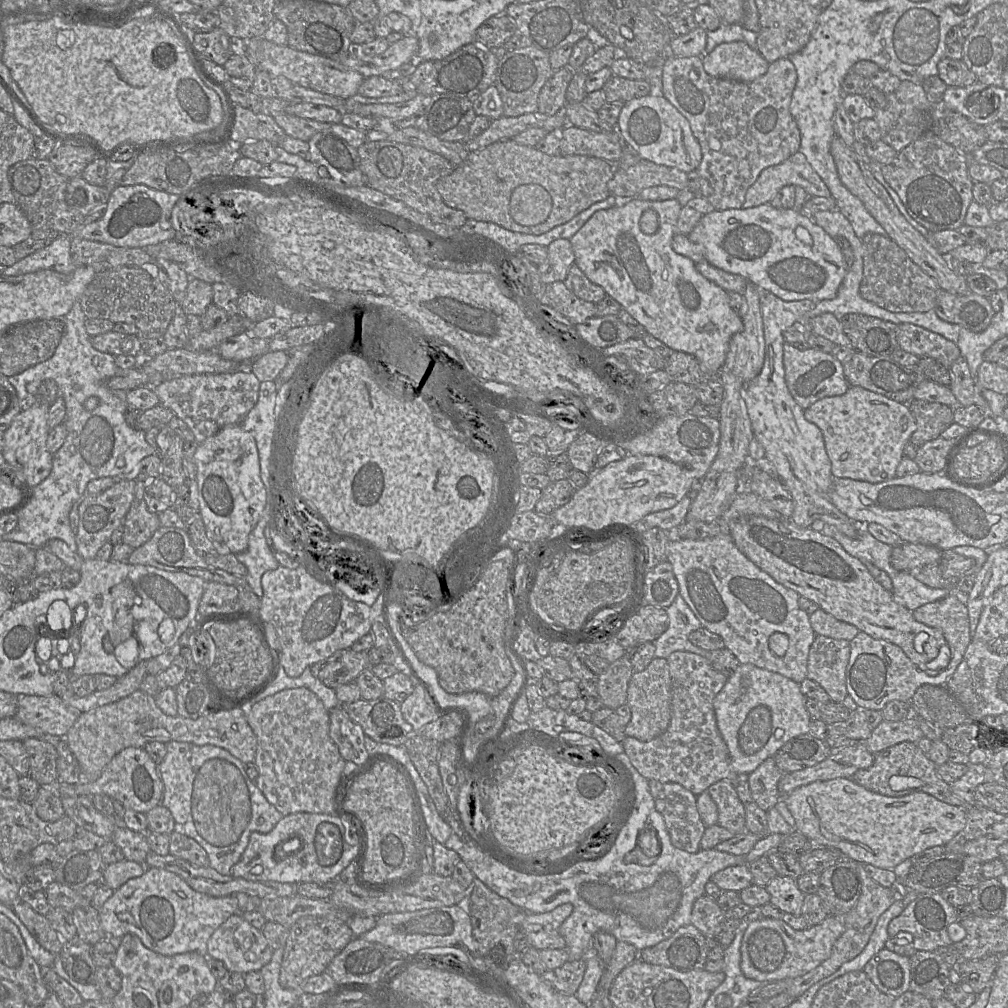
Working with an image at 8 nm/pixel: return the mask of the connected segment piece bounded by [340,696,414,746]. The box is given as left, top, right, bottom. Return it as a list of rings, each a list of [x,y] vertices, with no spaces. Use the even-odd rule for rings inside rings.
[[[382,696],[340,705],[348,717],[362,727],[365,736],[379,743],[402,746],[414,730],[404,719],[400,704]]]

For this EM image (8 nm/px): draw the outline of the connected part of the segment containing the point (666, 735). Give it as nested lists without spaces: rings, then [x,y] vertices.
[[[675,651],[666,660],[671,678],[669,726],[662,734],[649,741],[640,741],[634,737],[626,736],[622,745],[631,764],[647,780],[678,783],[696,796],[721,779],[737,781],[739,778],[745,778],[739,777],[731,766],[729,750],[717,728],[713,708],[715,696],[729,677],[715,670],[705,657],[695,653]]]

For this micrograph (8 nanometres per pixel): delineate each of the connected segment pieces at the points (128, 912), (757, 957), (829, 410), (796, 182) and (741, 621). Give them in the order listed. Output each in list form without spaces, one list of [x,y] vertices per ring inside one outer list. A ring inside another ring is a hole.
[[[147,867],[143,875],[129,879],[99,909],[99,919],[105,936],[137,936],[148,949],[166,956],[197,952],[207,956],[207,943],[213,932],[231,915],[239,912],[235,895],[211,897],[195,891],[174,872],[156,867]]]
[[[828,915],[819,924],[796,930],[782,919],[764,918],[750,922],[741,941],[741,971],[761,983],[802,976],[819,966],[831,954],[835,941],[844,932],[843,917]]]
[[[850,386],[839,396],[822,398],[804,410],[804,417],[822,432],[825,450],[831,462],[834,478],[849,478],[869,483],[881,483],[896,477],[896,469],[904,457],[903,450],[916,430],[916,421],[908,403],[900,403],[860,386]]]
[[[798,151],[782,163],[762,170],[748,188],[742,208],[768,204],[787,185],[800,186],[809,196],[831,196],[827,185],[811,167],[805,155]]]
[[[725,531],[705,539],[669,540],[666,545],[666,561],[671,563],[679,584],[679,594],[701,622],[702,627],[718,634],[725,647],[741,664],[753,664],[759,668],[779,673],[800,684],[807,678],[810,647],[816,637],[810,624],[809,615],[798,605],[800,595],[761,570],[735,545],[731,535]],[[775,633],[786,634],[788,650],[784,656],[777,656],[769,648],[769,638]]]

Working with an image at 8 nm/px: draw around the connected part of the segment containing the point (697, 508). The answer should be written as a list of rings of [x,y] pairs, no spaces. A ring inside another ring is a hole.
[[[748,283],[742,295],[744,300],[737,313],[743,321],[743,329],[731,338],[725,362],[716,376],[724,388],[718,417],[719,449],[705,477],[694,487],[694,499],[686,516],[688,521],[720,521],[734,496],[743,489],[740,470],[749,461],[749,444],[755,438],[743,398],[743,388],[761,372],[765,359],[765,340],[761,314],[762,291]]]

